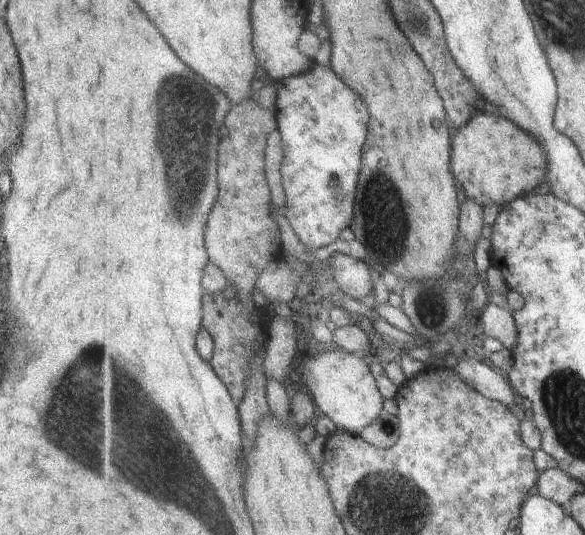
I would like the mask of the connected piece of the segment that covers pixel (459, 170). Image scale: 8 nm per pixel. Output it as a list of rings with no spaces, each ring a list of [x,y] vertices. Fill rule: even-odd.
[[[488,112],[476,115],[460,133],[454,153],[456,179],[466,189],[466,195],[480,205],[500,205],[514,201],[522,193],[538,189],[548,181],[550,161],[544,145],[518,123]],[[540,177],[540,183],[538,183]]]

